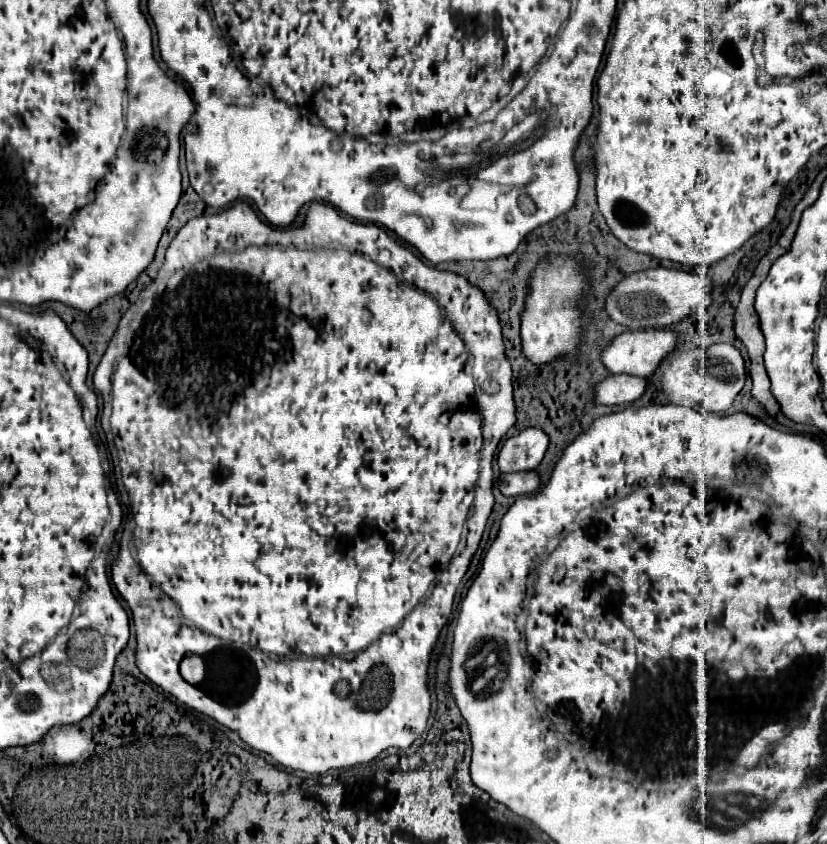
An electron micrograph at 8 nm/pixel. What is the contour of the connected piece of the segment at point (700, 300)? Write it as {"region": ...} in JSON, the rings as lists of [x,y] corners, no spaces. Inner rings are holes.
{"region":[[[646,269],[626,275],[604,299],[604,309],[614,323],[628,329],[652,329],[672,325],[692,313],[702,313],[710,307],[712,283],[704,275],[678,269]]]}

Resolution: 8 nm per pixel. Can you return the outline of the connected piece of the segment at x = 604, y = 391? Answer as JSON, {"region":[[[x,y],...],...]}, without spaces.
{"region":[[[608,375],[594,387],[594,403],[624,405],[636,401],[644,393],[646,381],[632,375]]]}

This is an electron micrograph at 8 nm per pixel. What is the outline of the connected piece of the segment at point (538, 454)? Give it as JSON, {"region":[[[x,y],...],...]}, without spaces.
{"region":[[[526,427],[524,431],[506,439],[498,453],[498,465],[502,473],[534,471],[548,449],[548,435],[538,427]]]}

